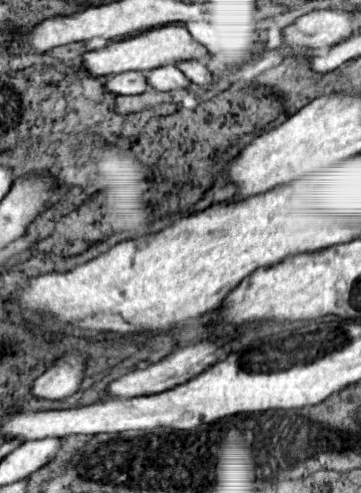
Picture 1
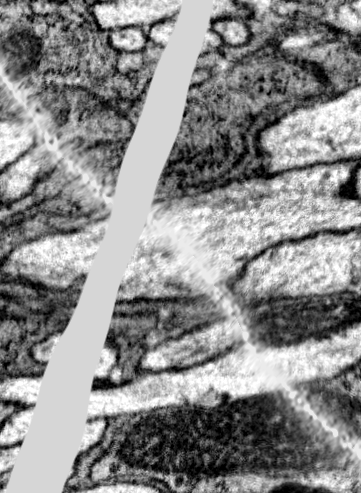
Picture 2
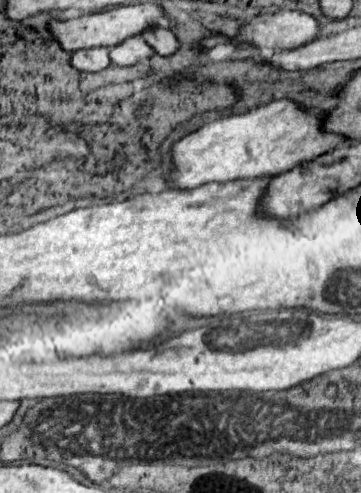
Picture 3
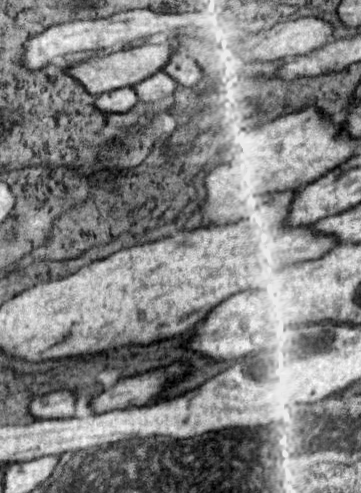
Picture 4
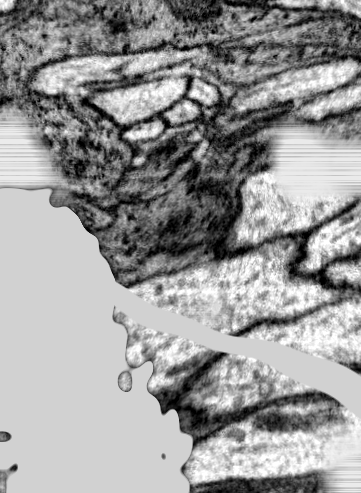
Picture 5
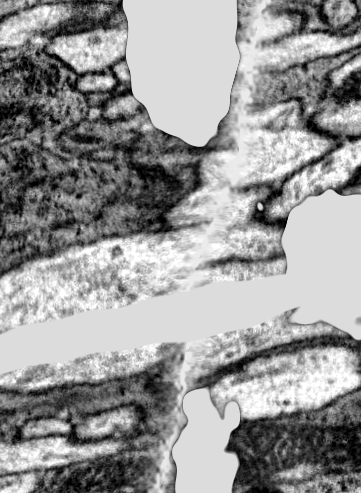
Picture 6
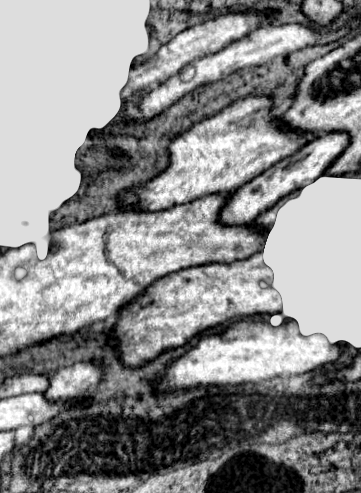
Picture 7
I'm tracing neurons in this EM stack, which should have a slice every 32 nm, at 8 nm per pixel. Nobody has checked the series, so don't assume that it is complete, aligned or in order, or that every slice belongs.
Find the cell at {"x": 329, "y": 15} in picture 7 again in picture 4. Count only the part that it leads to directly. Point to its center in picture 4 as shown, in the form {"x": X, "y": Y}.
{"x": 354, "y": 9}

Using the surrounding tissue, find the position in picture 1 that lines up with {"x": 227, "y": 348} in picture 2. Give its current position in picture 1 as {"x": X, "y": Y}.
{"x": 196, "y": 373}

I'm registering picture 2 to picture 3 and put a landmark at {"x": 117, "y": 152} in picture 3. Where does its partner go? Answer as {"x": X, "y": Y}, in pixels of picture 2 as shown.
{"x": 193, "y": 144}

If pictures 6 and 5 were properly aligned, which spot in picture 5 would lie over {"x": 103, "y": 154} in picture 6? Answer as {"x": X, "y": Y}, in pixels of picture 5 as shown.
{"x": 146, "y": 198}

